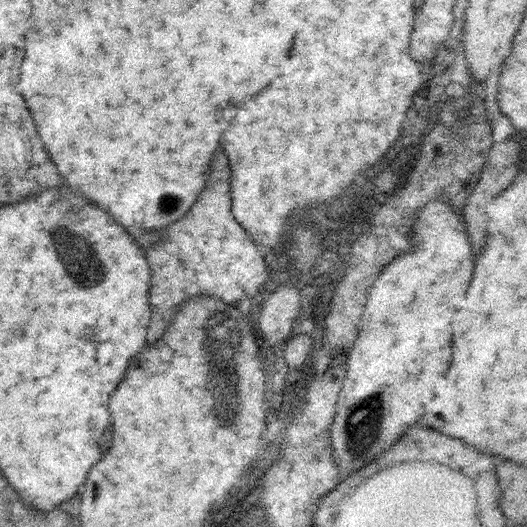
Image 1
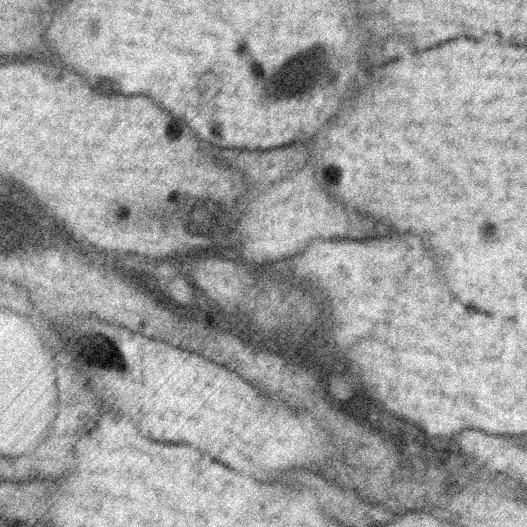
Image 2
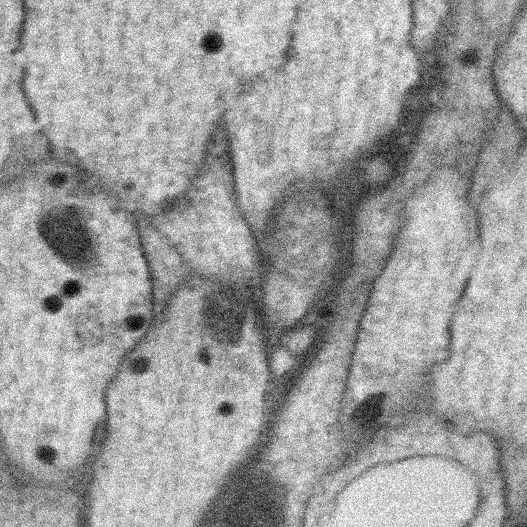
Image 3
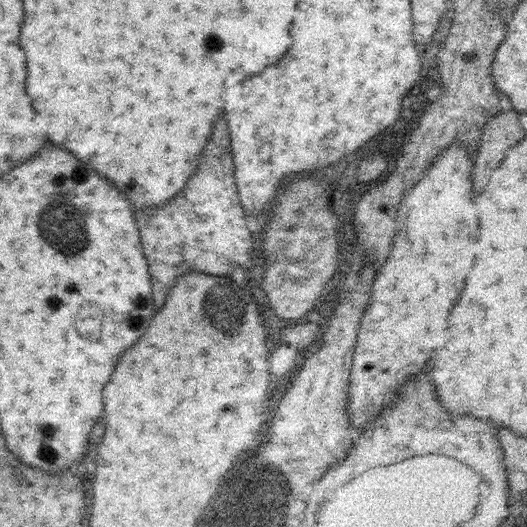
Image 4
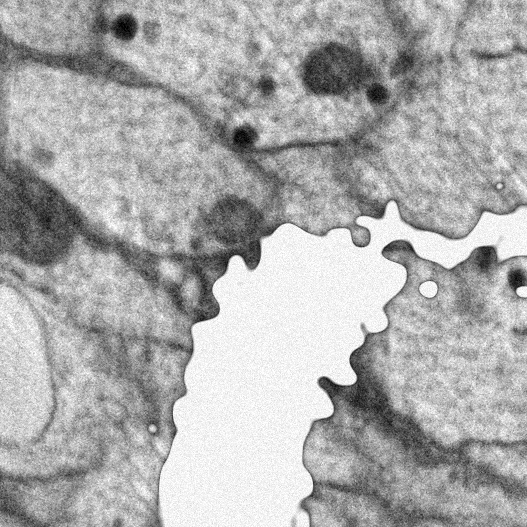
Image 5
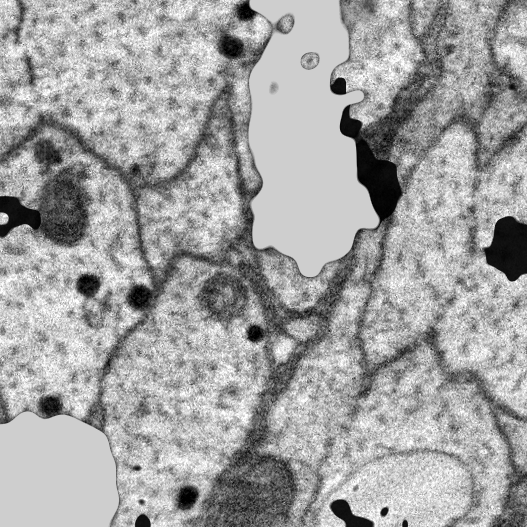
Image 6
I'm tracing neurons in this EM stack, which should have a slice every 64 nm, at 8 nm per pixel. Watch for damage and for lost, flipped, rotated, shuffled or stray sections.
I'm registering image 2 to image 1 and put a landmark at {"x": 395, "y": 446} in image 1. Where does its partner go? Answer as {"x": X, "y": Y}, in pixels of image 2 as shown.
{"x": 70, "y": 378}

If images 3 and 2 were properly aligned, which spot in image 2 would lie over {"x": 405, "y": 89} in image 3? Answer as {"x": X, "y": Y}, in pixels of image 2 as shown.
{"x": 425, "y": 420}

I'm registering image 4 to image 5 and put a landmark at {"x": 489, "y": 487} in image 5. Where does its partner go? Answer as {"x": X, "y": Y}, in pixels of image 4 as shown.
{"x": 455, "y": 10}

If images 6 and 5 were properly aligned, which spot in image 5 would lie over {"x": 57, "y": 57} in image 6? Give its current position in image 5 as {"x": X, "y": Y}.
{"x": 496, "y": 86}

